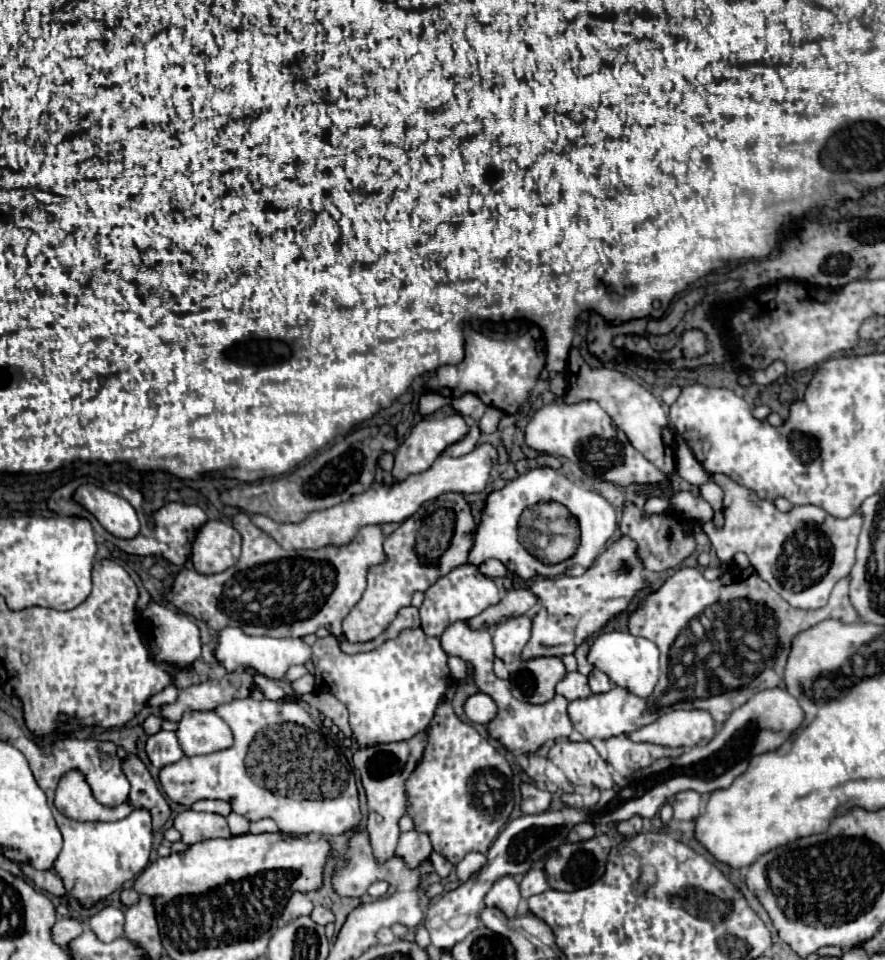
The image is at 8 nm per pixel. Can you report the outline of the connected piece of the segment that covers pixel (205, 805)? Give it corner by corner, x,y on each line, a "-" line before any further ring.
199,800
191,806
191,810
197,810
197,812
213,812
213,814
221,814
221,816
229,816
231,812
231,806
223,800

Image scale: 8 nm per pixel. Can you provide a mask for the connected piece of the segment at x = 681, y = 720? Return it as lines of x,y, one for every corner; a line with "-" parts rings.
673,710
655,722
627,734
633,742
651,742
661,746
697,746
715,736
715,722
705,710

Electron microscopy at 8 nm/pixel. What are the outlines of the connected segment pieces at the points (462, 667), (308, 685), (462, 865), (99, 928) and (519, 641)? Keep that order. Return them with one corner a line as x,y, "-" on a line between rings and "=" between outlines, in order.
459,656
457,658
449,658
449,670
451,670
451,674
453,674
453,678
457,678
457,680
465,680
467,678
467,662
465,660
461,660
=
303,676
303,678
295,680
291,686
293,686
295,694
311,694
311,692
315,690
315,688
313,688
313,678
311,678
311,676
=
469,852
457,866
455,866
455,872
457,872
457,878
461,882
467,882
471,874
475,874
481,866
485,864
485,856
481,852
=
105,906
89,918
89,928
99,940
113,942
123,936
123,912
112,906
=
517,616
501,622
493,634
495,656
501,658
505,664
511,664
519,658
521,650
529,642
531,636
531,618

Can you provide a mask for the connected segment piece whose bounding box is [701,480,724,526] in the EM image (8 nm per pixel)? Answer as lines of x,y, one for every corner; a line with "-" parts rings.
707,482
701,486
701,496
707,500
713,507
715,515
713,516
713,522
715,526
723,526
724,524
724,512
723,512
723,498
724,493
722,489
715,484
715,482

